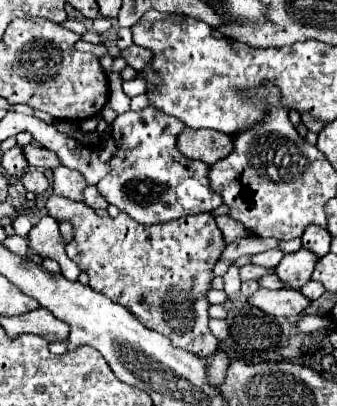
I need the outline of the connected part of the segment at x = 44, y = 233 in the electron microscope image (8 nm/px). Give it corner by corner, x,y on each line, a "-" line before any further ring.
44,216
36,226
32,226
32,230
28,232
28,248
36,254
40,254
42,258
52,258
60,264
62,274
72,280
78,282
78,276
82,274
80,266
76,262
72,262
66,254
64,254
64,244
60,240
60,232
58,232
58,224
54,218

